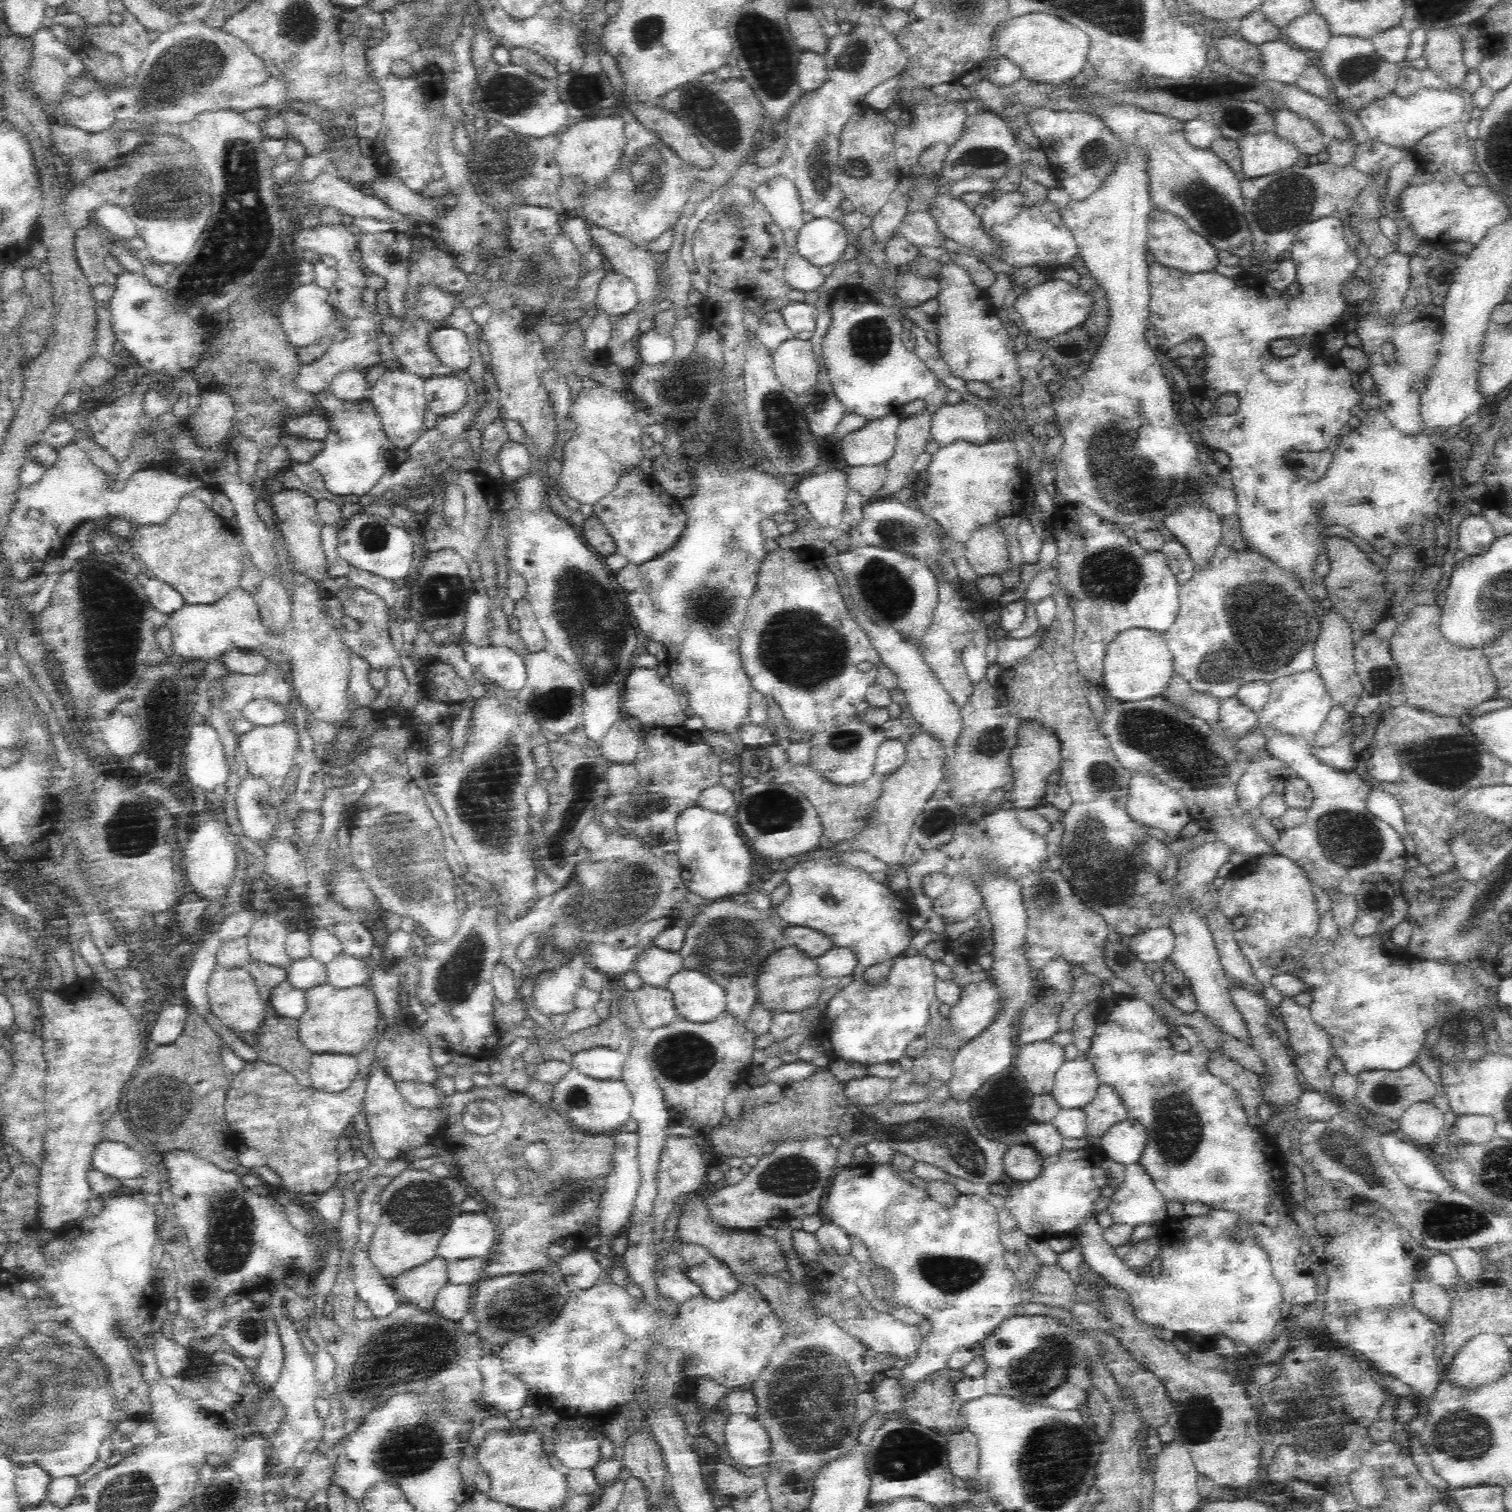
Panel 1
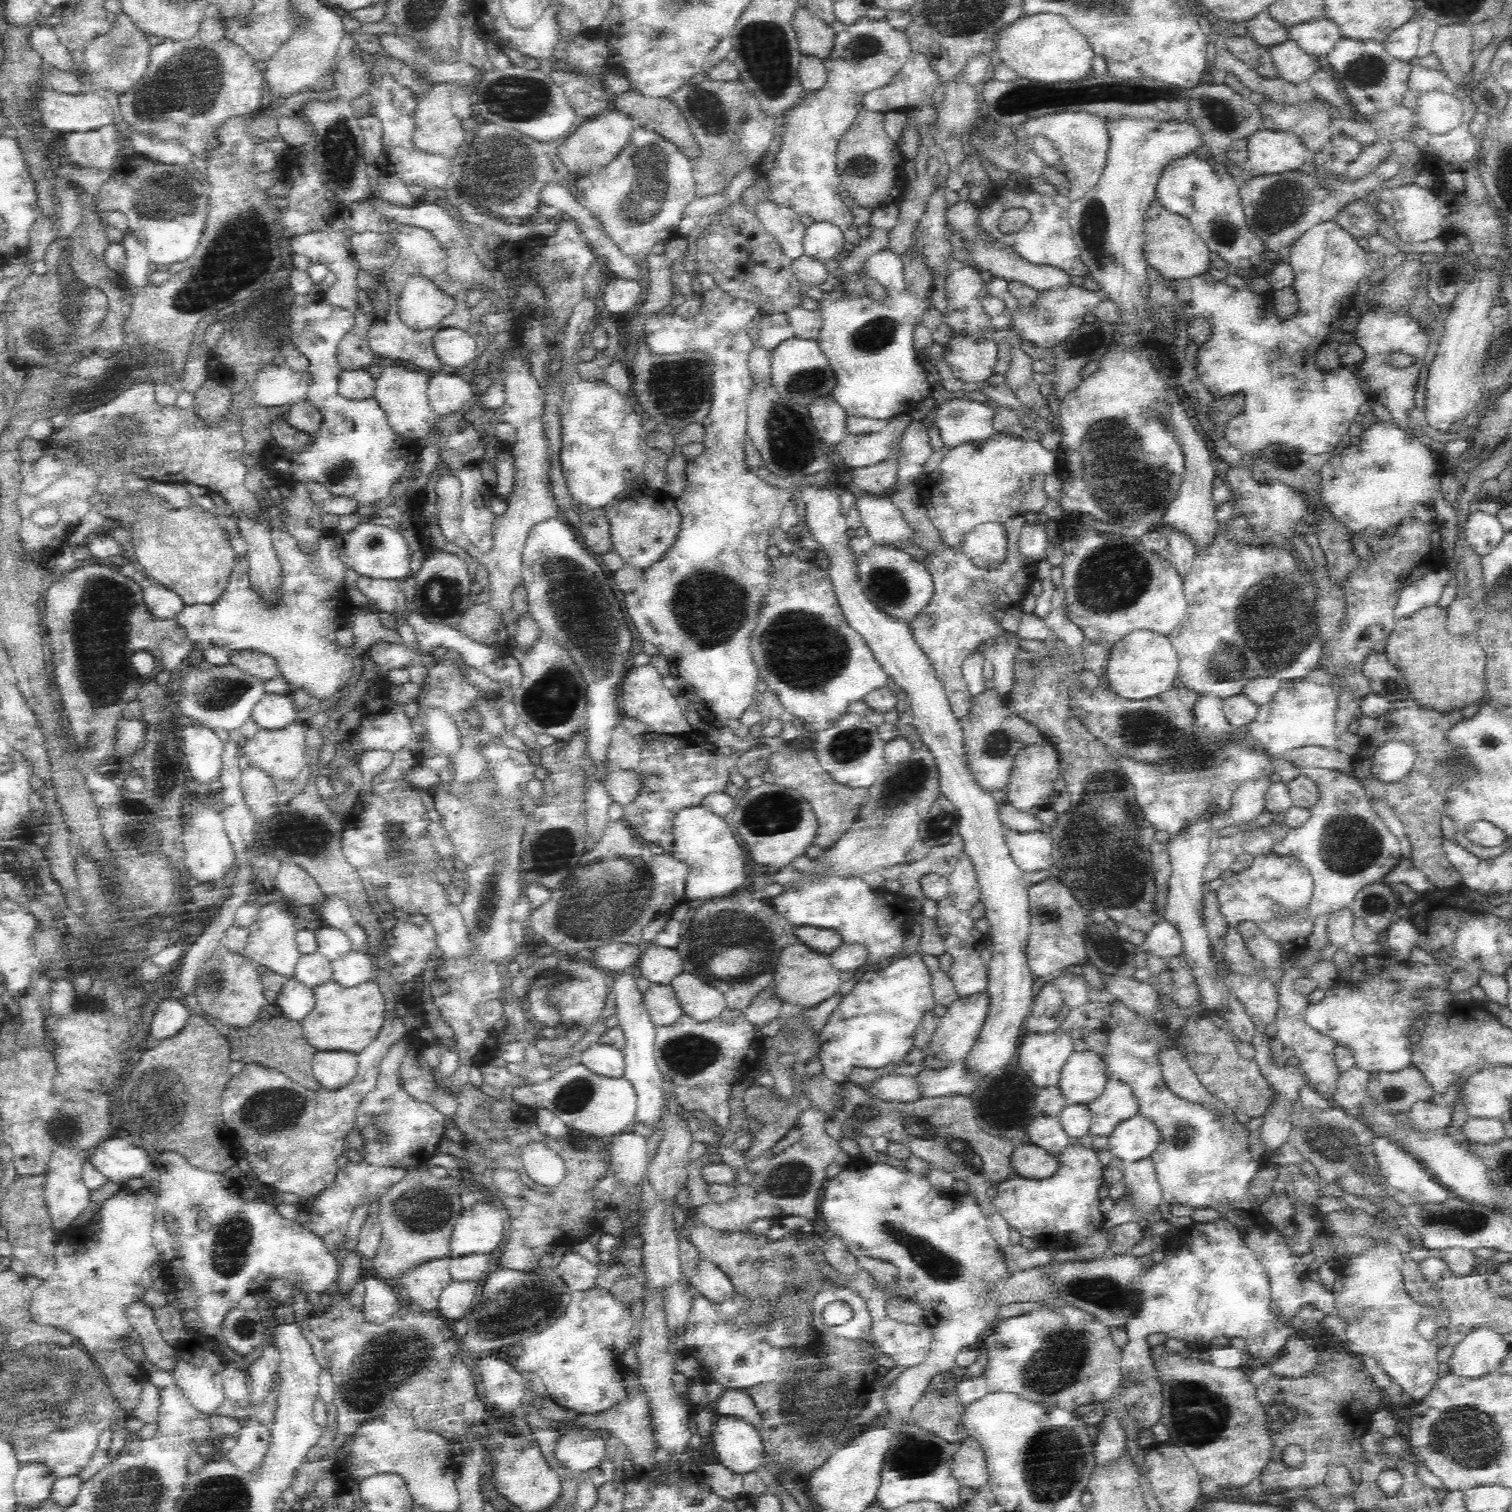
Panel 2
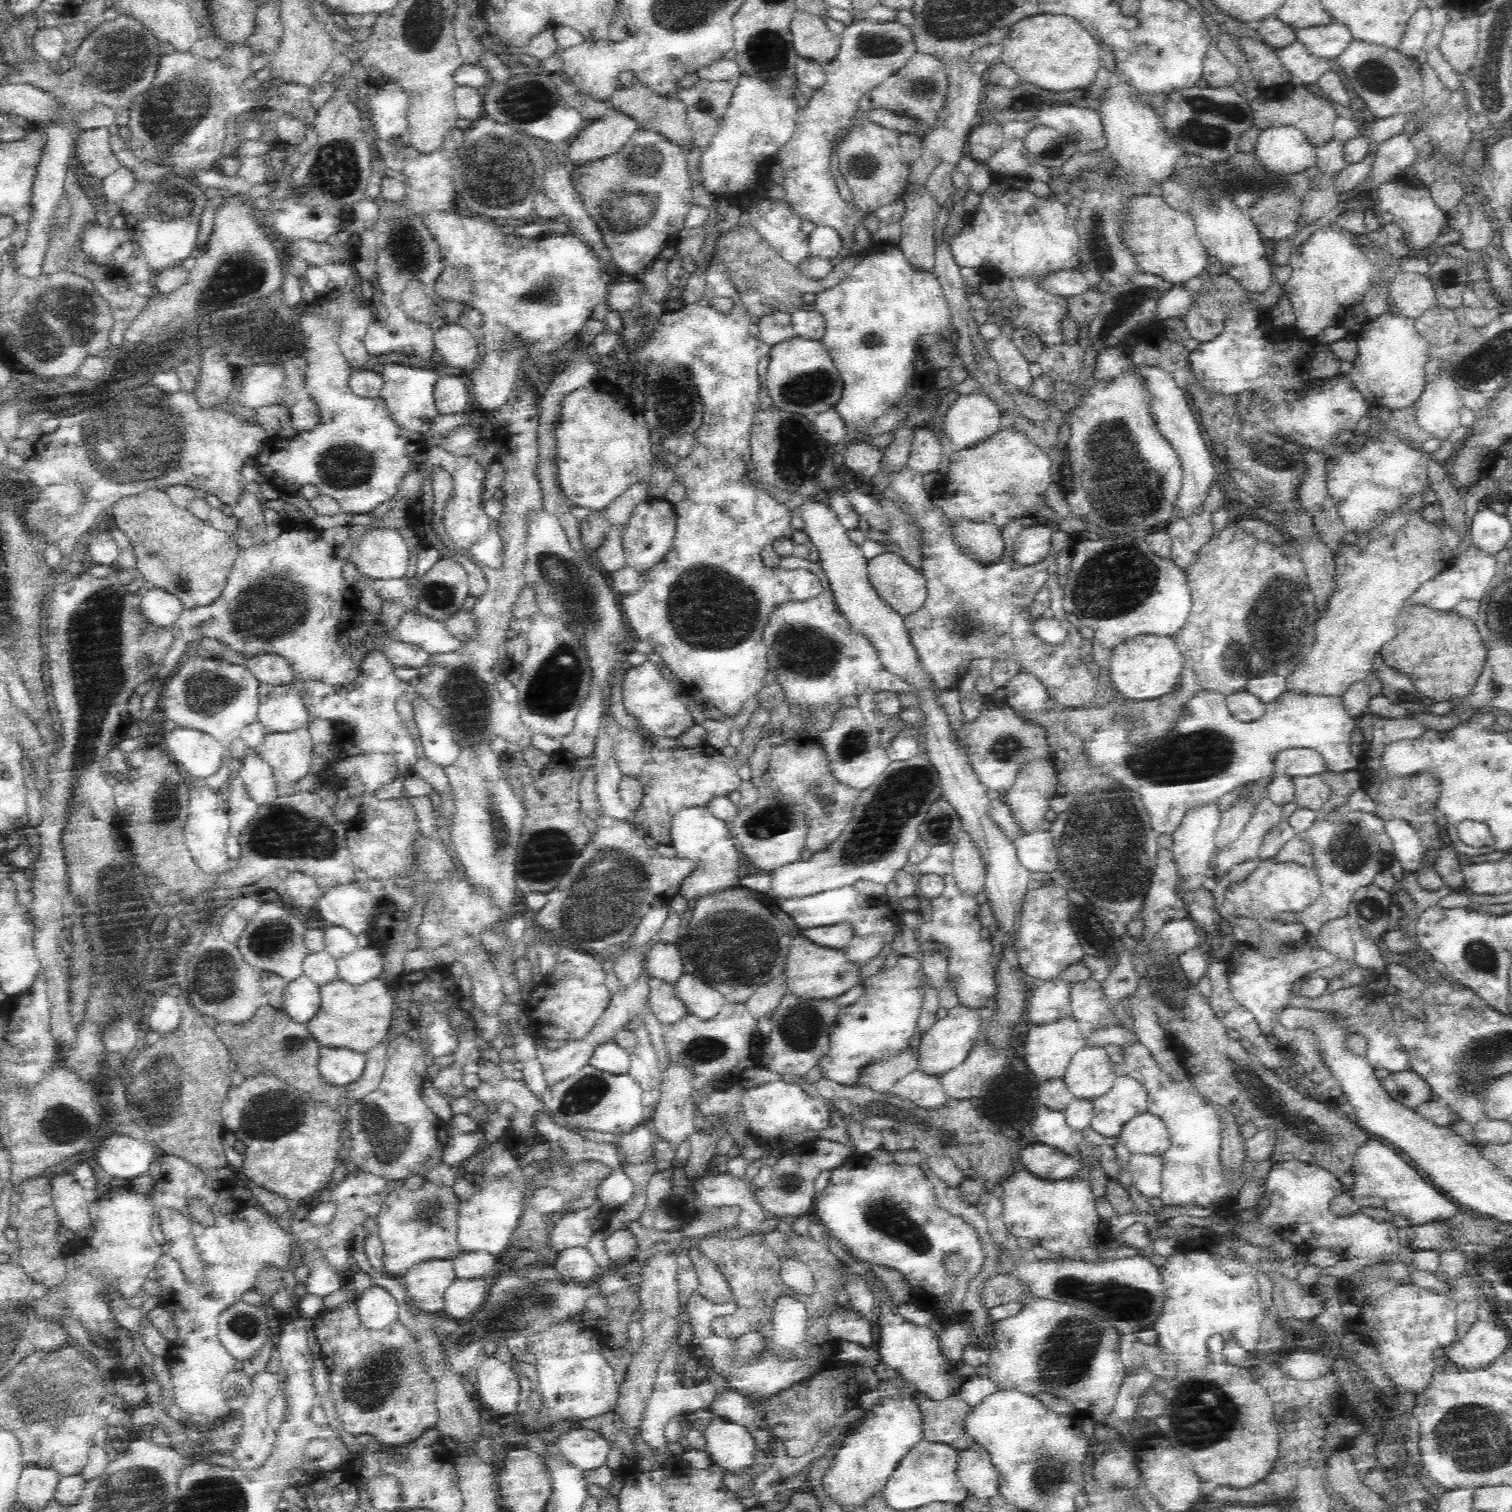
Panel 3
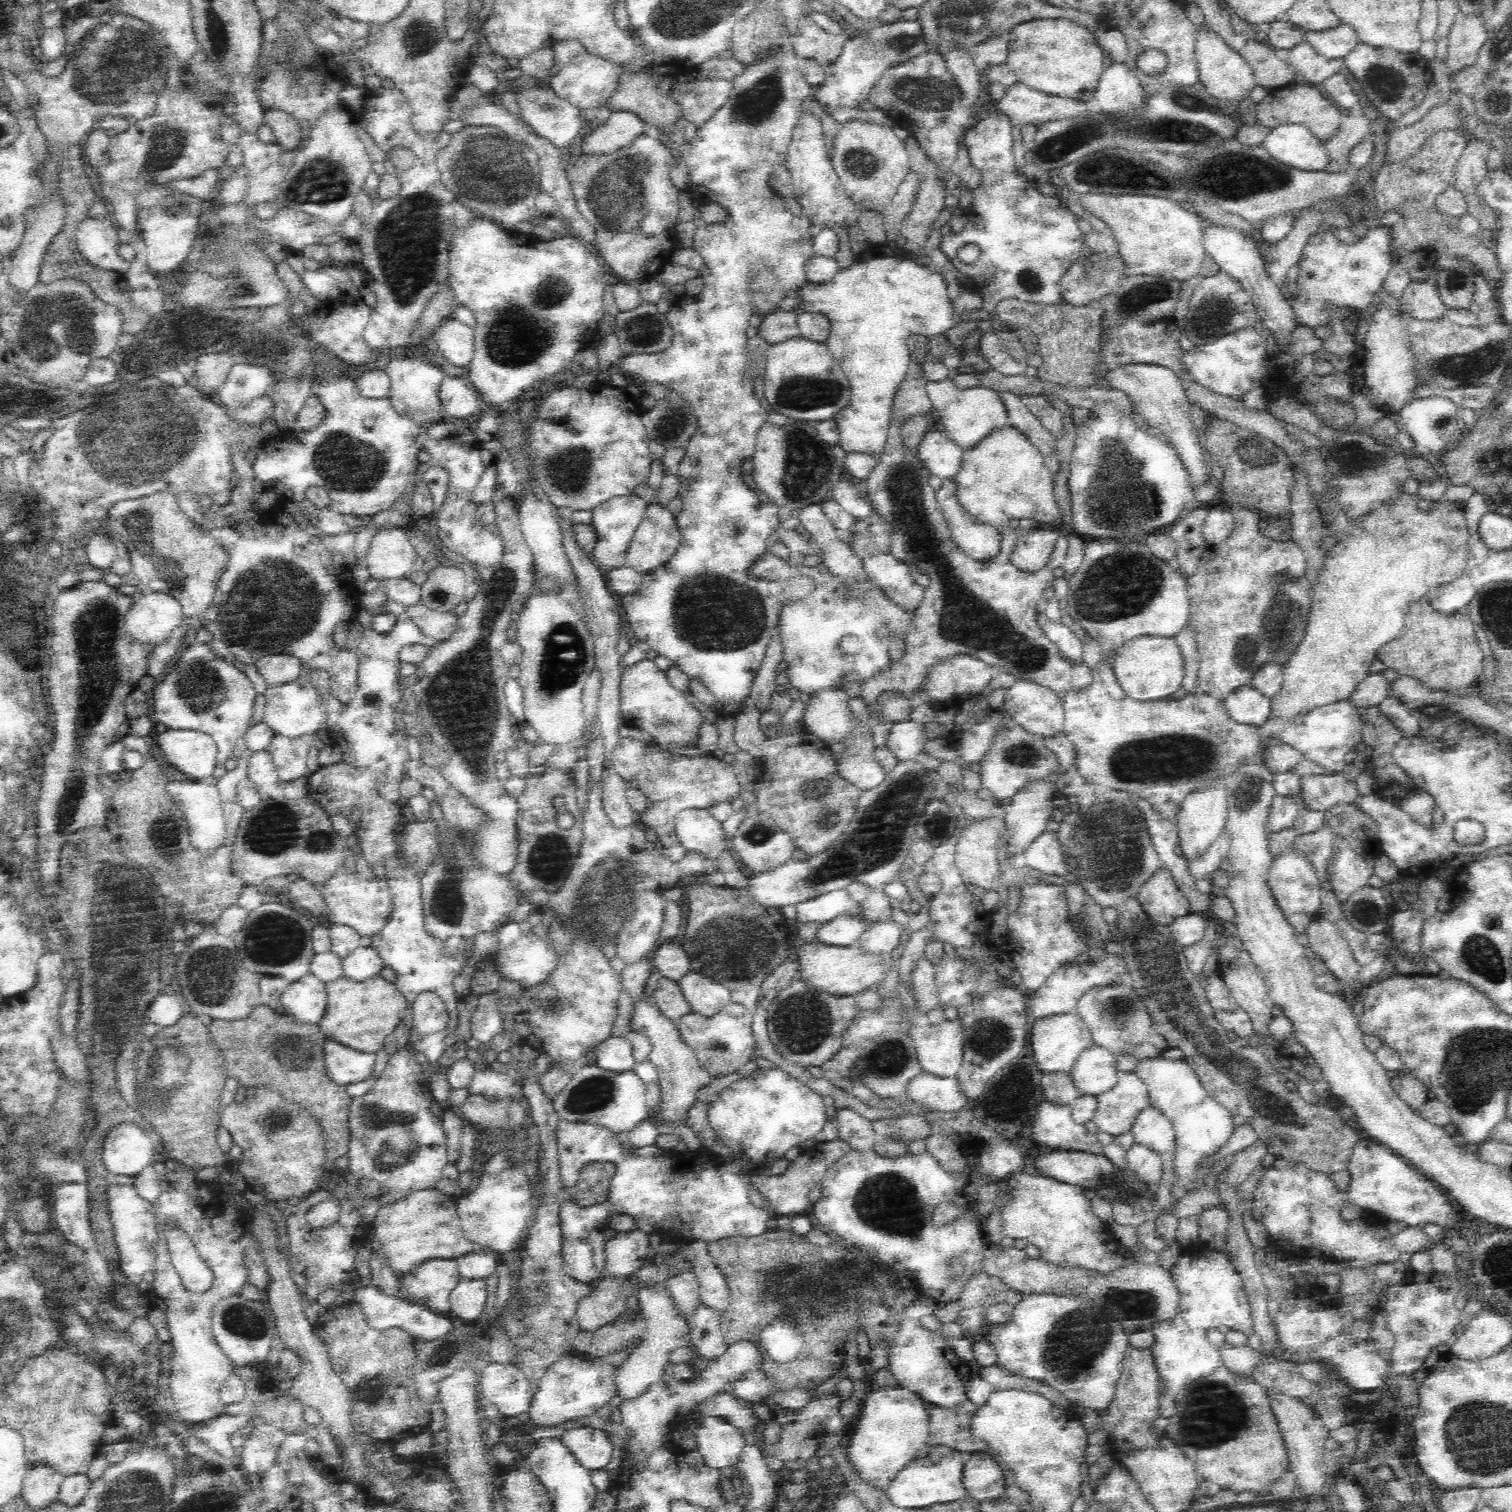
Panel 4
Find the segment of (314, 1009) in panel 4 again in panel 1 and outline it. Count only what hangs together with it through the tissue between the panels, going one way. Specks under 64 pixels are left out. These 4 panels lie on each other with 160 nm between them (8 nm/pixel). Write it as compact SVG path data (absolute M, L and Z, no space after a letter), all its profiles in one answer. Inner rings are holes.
M287 980L282 981L274 987L267 1003L278 1016L298 1019L306 1010L305 991L294 988Z

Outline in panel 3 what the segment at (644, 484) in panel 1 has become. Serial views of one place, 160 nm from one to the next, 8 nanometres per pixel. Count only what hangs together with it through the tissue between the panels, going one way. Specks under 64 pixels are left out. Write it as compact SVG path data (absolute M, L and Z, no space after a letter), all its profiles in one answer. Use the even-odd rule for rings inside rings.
M648 497L642 500L636 508L622 532L622 547L626 564L637 571L646 572L654 565L662 563L665 554L671 549L675 532L677 531L677 520L674 510L675 505L665 498Z

